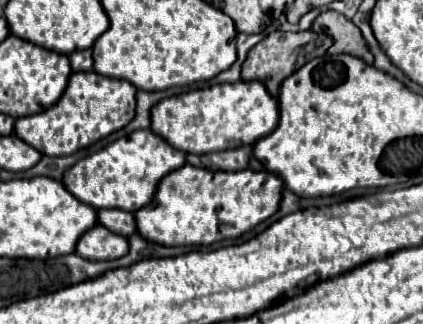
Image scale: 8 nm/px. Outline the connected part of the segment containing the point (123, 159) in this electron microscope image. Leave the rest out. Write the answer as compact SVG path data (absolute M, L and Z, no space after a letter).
M138 129L110 143L102 151L80 159L64 175L64 185L76 199L92 205L94 209L128 209L134 213L152 201L160 179L184 163L186 153L168 145L152 129Z

